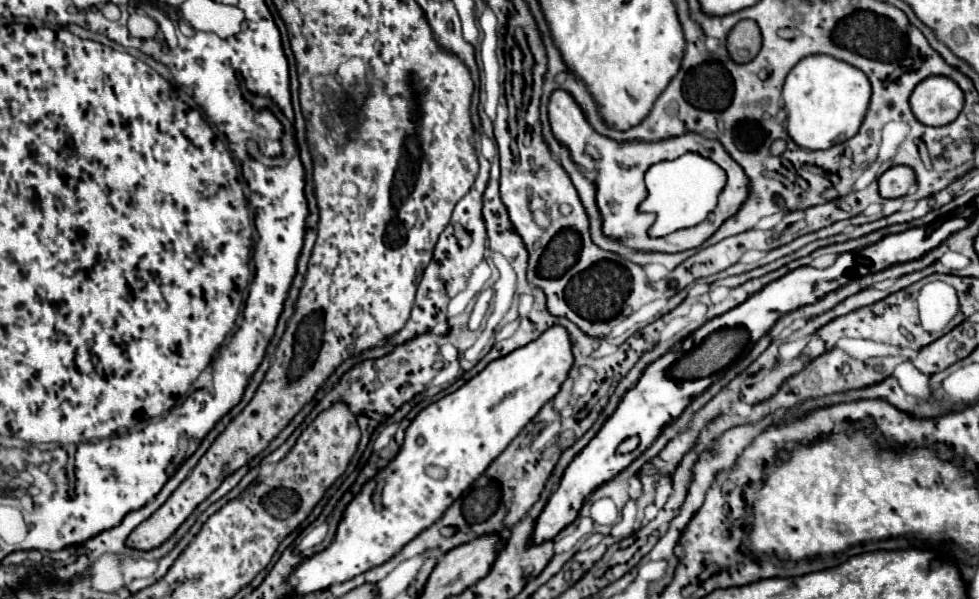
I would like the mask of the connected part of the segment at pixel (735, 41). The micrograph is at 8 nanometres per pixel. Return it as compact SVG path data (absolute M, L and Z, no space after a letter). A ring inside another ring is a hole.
M741 20L727 36L727 50L735 64L751 62L761 48L761 32L753 20Z

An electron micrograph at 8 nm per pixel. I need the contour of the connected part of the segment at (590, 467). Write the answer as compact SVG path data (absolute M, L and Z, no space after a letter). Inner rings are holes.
M677 342L671 351L663 354L661 358L657 358L655 362L651 362L643 370L637 384L623 394L617 410L605 420L605 424L591 438L591 442L571 460L565 474L561 476L557 490L551 494L549 502L541 510L539 518L535 520L535 528L531 532L531 544L543 544L547 540L553 540L565 526L569 526L577 518L583 498L587 498L597 486L601 486L603 482L617 476L623 468L627 468L627 464L631 464L639 454L643 454L647 450L647 444L651 444L651 440L655 440L655 436L659 436L659 428L663 428L663 424L669 424L671 420L675 420L675 416L679 416L683 412L683 408L691 402L691 398L695 398L699 392L703 392L707 386L711 386L715 380L719 379L720 374L715 374L691 380L691 382L677 382L673 378L663 376L663 368L667 368L667 364L674 364L682 356L681 344L683 342ZM631 436L641 438L641 444L637 446L637 450L633 450L631 454L617 456L615 454L617 446L625 438L631 438Z

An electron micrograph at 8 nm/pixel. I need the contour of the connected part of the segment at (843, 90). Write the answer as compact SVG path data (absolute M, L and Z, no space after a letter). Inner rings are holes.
M807 56L793 66L783 84L783 104L787 110L787 134L805 150L827 150L857 134L867 104L871 84L863 72L833 56Z

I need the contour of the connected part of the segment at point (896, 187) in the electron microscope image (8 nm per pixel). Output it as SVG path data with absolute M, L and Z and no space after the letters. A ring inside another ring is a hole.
M891 166L877 180L879 194L883 198L901 198L907 194L909 186L915 182L915 174L909 166Z

